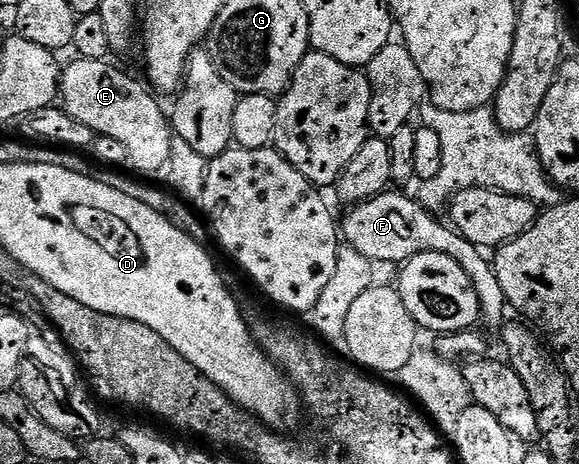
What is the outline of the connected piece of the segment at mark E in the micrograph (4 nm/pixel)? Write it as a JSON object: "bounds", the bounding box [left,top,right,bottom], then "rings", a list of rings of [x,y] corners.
{"bounds":[60,59,174,174],"rings":[[[76,59],[73,65],[65,64],[60,78],[62,107],[78,123],[86,123],[93,134],[118,139],[126,147],[128,165],[136,168],[137,174],[156,173],[159,169],[161,172],[168,164],[174,140],[169,114],[160,110],[157,98],[143,80],[135,81],[108,64],[107,60],[94,59]]]}

